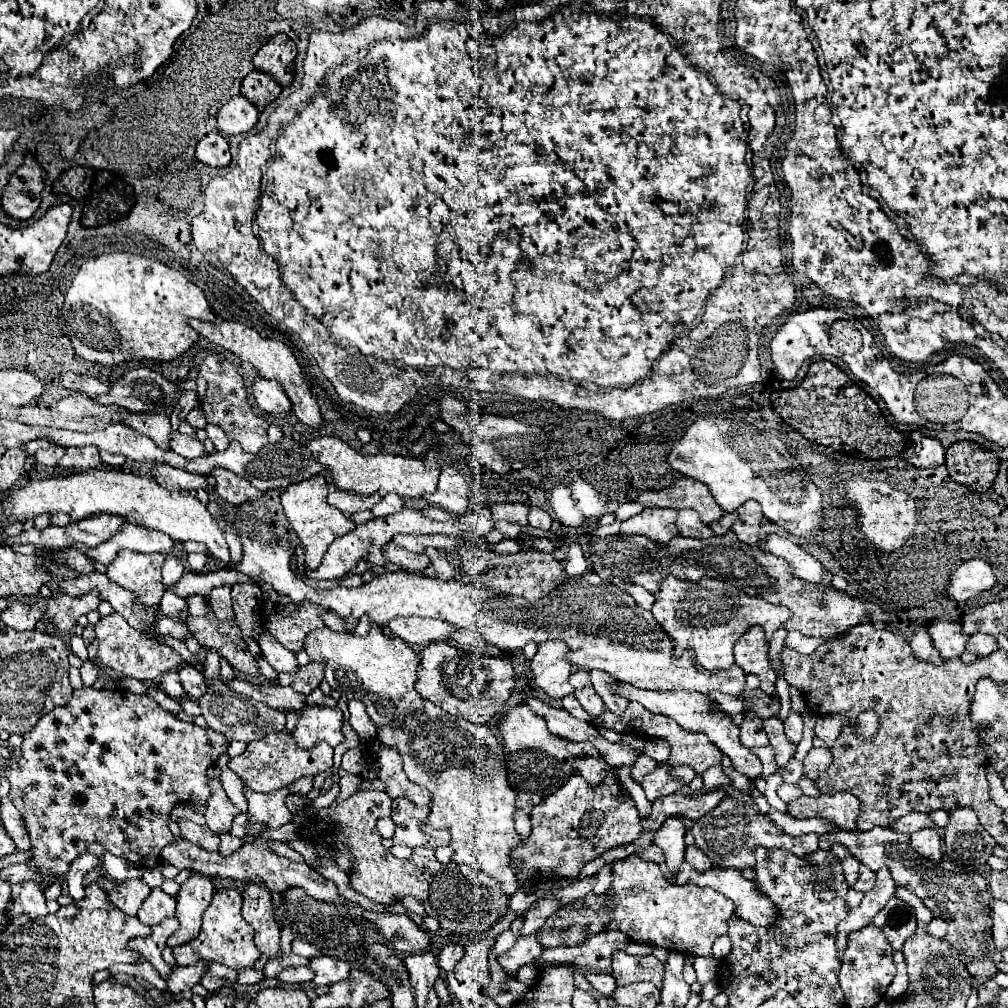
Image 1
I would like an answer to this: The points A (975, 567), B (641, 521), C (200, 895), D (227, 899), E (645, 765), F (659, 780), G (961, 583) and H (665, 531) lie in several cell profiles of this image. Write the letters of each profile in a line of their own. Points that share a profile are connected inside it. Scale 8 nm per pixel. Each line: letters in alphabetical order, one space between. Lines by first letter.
A G
B H
C
D
E
F

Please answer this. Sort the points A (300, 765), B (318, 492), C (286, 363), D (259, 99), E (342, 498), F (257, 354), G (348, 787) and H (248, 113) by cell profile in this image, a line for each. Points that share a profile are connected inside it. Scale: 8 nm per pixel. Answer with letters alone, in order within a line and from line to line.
A
B
C F
D
E
G
H

